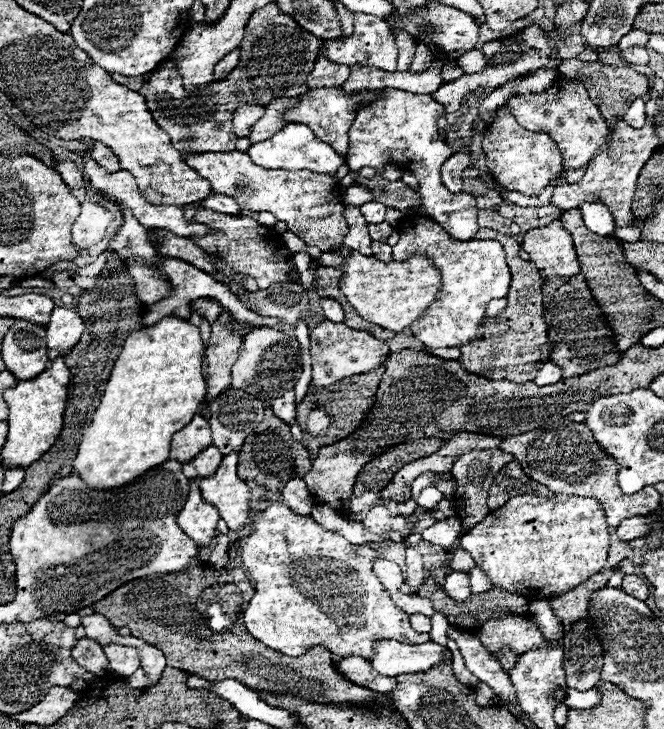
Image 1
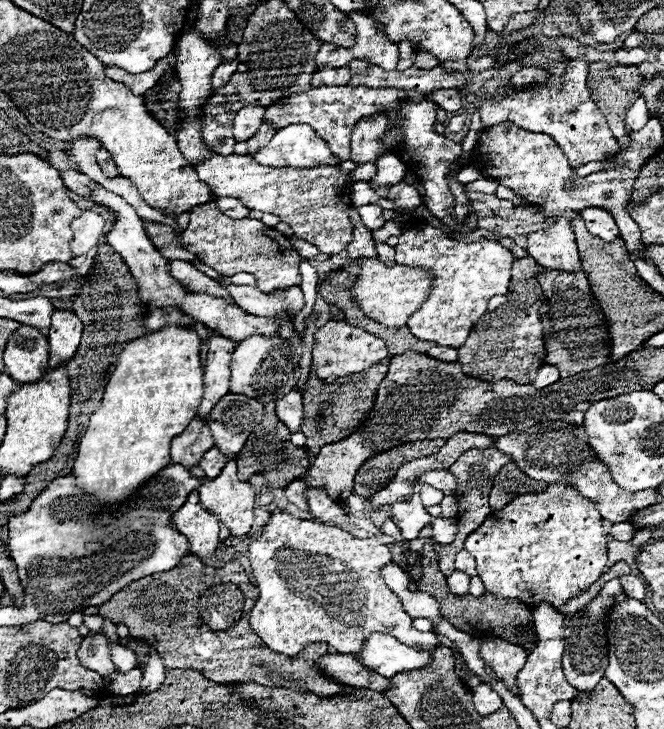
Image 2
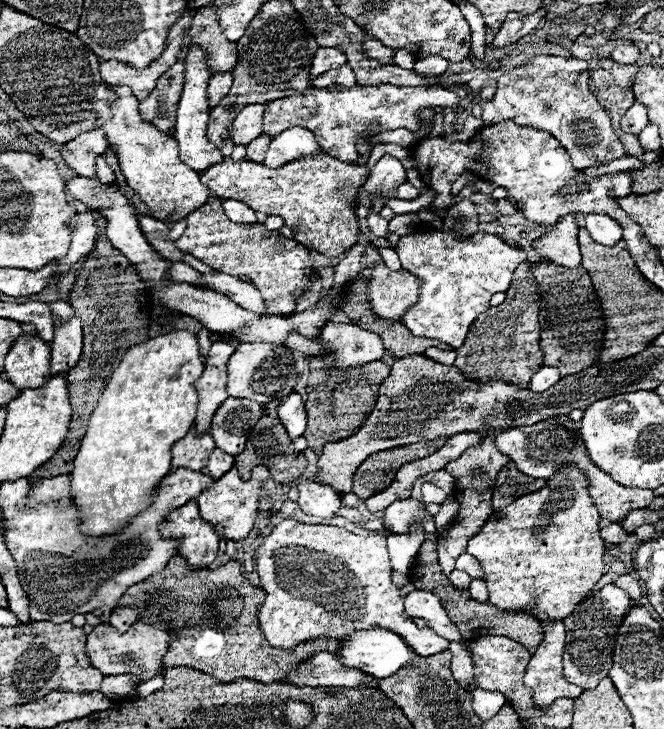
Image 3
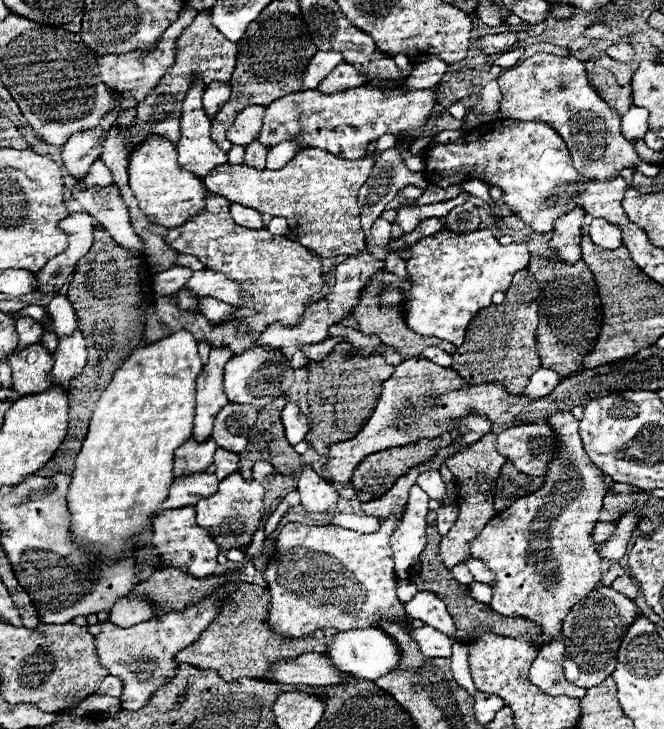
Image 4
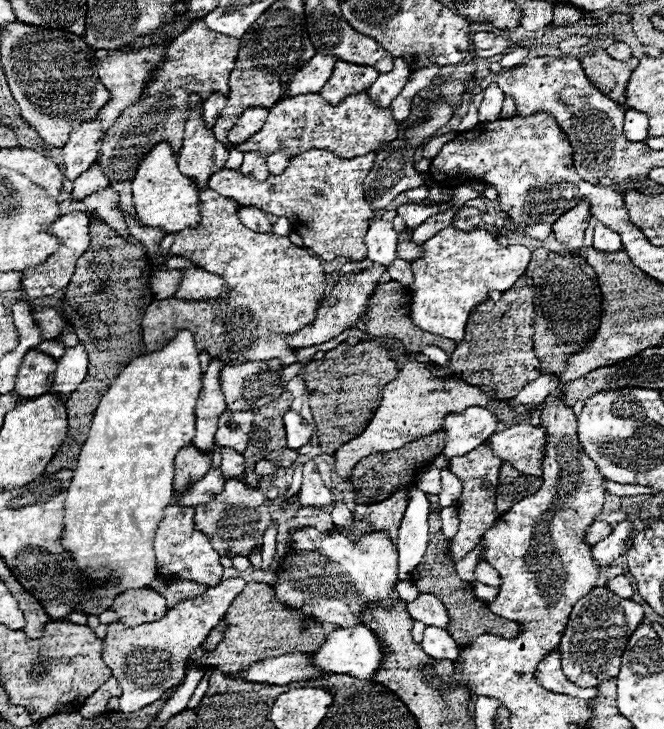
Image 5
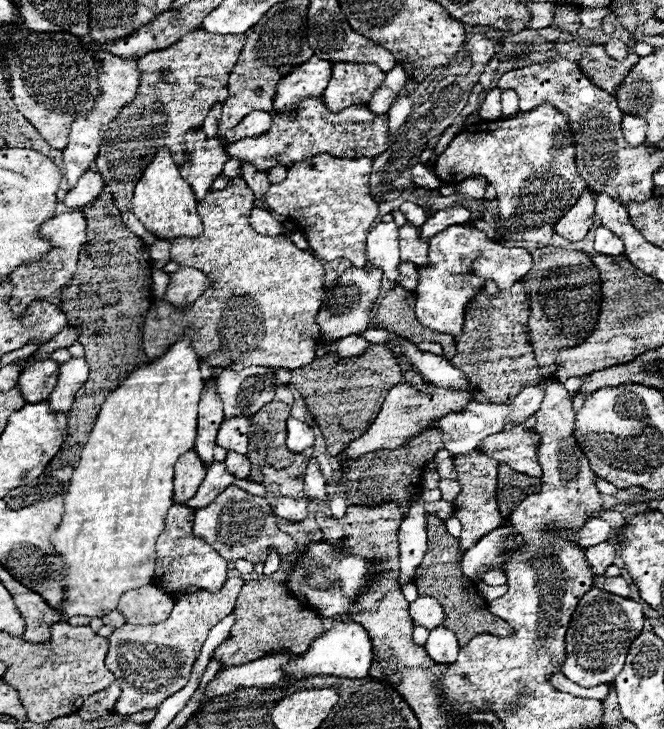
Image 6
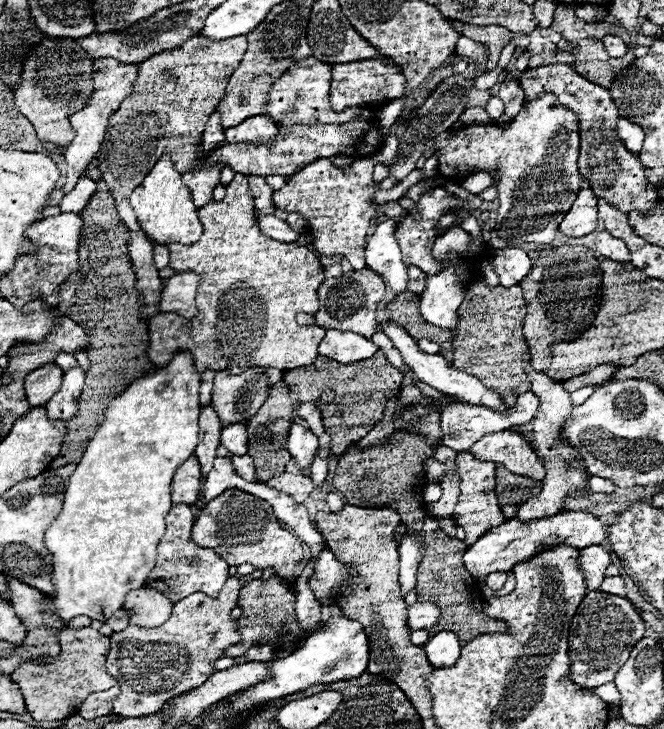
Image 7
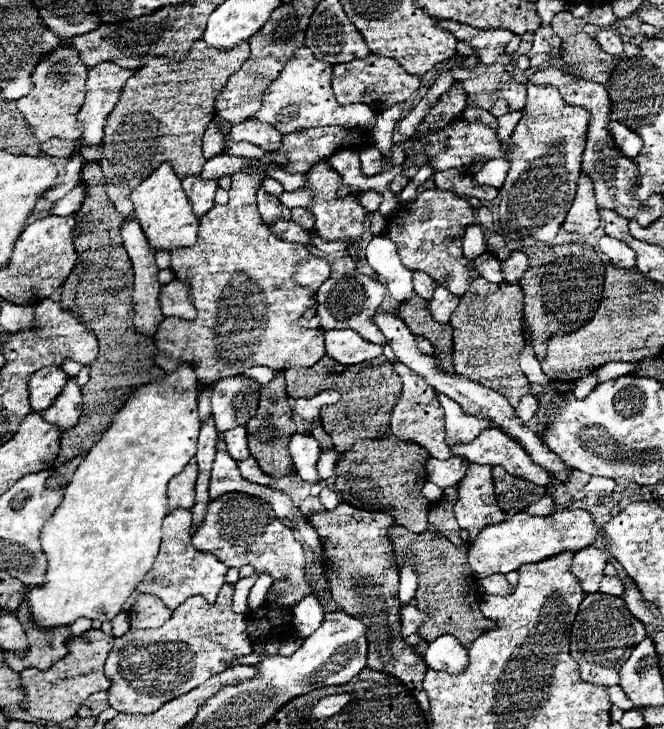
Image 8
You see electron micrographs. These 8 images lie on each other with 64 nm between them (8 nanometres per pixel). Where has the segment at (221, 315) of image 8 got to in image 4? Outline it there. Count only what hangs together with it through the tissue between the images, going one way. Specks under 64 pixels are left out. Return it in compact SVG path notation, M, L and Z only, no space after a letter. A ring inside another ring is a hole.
M206 194L204 210L182 226L182 234L170 244L172 250L180 254L196 256L208 270L222 272L230 280L238 282L242 292L250 296L252 304L234 306L234 314L226 322L210 324L198 310L182 310L173 297L158 297L148 308L144 338L154 344L178 330L190 330L196 342L208 342L212 348L226 348L232 354L242 354L248 348L258 346L256 340L270 324L280 322L282 326L296 326L308 308L310 298L322 290L324 278L318 256L308 248L292 242L288 238L278 240L266 228L248 230L234 224L230 216L230 202L218 194Z

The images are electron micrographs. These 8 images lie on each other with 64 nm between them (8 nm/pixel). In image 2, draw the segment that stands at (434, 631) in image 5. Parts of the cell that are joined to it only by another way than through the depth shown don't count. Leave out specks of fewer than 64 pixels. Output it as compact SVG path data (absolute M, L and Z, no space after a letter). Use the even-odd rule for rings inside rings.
M418 481L416 484L414 486L414 496L410 500L394 502L392 508L390 508L390 518L398 524L401 534L406 540L415 539L424 524L430 524L434 520L434 516L430 516L420 502L419 492L422 483ZM274 510L262 536L250 544L248 560L260 590L250 624L264 644L280 654L294 656L312 642L328 642L340 654L356 654L360 652L366 634L372 632L392 634L416 650L434 650L442 646L434 632L418 632L412 626L412 618L404 612L400 598L384 584L382 568L390 564L392 558L386 544L378 538L356 538L336 526L298 520L286 512Z

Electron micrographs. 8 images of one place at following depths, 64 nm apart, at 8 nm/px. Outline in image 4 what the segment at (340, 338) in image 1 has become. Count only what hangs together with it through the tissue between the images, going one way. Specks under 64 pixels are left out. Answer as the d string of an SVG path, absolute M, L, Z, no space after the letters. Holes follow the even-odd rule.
M336 324L330 328L330 336L340 336L344 342L352 344L356 348L356 352L360 352L362 356L370 356L370 352L380 352L382 350L382 342L380 338L376 336L366 336L354 328L348 328L348 326L342 326L342 324Z

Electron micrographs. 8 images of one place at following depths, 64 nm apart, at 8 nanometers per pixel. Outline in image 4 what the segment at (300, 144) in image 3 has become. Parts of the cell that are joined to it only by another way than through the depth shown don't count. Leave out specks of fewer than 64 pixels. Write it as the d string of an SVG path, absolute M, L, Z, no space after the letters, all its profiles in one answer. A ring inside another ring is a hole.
M286 140L286 142L280 142L280 144L272 146L270 152L268 152L268 164L266 164L266 168L268 168L268 170L280 170L280 168L286 166L286 162L290 162L290 158L294 158L300 150L302 150L302 148L300 148L298 140Z

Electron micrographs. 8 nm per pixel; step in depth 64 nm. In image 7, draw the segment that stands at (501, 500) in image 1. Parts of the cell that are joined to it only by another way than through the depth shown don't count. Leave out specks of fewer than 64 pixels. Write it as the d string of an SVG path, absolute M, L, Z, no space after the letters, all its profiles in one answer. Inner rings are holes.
M502 464L496 466L496 494L500 506L520 506L530 498L536 498L542 490L540 482L510 474Z

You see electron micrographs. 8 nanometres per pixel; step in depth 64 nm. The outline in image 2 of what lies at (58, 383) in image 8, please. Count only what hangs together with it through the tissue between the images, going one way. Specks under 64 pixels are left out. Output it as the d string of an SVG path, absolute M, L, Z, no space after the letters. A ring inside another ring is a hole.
M20 326L4 350L6 374L18 384L40 382L48 370L48 340L32 326Z

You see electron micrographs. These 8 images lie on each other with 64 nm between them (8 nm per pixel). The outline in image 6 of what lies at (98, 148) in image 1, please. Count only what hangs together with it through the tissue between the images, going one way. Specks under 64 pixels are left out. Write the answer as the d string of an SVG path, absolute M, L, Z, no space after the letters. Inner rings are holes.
M88 170L86 174L82 174L82 178L78 180L78 184L66 194L64 204L66 204L68 208L84 208L84 206L90 204L102 190L104 190L102 176L100 176L98 172Z

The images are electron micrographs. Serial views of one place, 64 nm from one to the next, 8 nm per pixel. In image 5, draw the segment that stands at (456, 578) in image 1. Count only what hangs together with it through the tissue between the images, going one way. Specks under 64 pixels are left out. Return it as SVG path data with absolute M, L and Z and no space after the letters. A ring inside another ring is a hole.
M476 546L472 552L468 552L468 554L456 564L456 572L458 572L458 576L460 576L462 580L466 580L466 582L474 582L474 580L476 580L474 568L476 568L478 562L484 560L482 552L484 552L484 548L482 548L482 546Z

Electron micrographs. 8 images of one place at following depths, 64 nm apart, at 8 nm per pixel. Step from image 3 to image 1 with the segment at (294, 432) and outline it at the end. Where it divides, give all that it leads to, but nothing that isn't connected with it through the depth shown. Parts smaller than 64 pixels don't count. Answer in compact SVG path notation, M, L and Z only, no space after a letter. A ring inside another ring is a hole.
M288 390L282 398L272 400L270 408L274 410L274 414L284 420L286 424L294 424L296 422L296 394L294 390Z

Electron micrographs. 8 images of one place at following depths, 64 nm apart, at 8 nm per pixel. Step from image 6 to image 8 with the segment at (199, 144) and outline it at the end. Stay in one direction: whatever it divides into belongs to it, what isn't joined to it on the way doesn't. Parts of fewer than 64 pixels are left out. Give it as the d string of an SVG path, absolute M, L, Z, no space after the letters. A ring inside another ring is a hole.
M188 176L182 180L184 192L192 204L192 210L198 218L202 218L202 214L210 212L210 208L214 208L214 192L216 192L216 180L204 180L200 176Z

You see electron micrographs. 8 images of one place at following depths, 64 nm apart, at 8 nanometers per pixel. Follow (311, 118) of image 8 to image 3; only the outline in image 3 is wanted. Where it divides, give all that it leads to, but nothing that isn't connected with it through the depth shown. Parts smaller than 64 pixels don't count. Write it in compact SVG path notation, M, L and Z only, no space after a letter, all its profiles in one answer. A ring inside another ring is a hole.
M318 48L318 52L314 54L312 60L312 68L310 68L310 80L326 74L326 70L332 70L334 66L342 66L346 64L346 54L336 50L336 48Z

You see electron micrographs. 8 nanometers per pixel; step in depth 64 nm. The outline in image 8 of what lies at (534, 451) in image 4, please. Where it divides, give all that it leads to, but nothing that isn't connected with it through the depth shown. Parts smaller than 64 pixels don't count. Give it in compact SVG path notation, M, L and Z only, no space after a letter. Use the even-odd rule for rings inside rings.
M496 428L484 430L472 442L450 446L450 454L464 456L466 460L476 464L504 466L508 474L534 482L538 486L546 486L550 482L550 474L544 472L538 464L534 464L518 442L514 442Z

